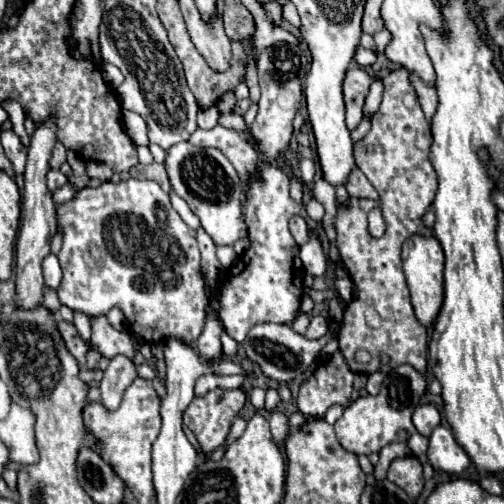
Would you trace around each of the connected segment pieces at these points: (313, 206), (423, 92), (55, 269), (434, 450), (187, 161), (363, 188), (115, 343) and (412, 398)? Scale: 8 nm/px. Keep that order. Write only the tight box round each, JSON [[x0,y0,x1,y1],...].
[[306,198,324,220],[408,72,438,120],[42,256,62,290],[428,424,470,474],[166,142,246,246],[346,166,378,200],[92,316,138,360],[334,364,428,456]]

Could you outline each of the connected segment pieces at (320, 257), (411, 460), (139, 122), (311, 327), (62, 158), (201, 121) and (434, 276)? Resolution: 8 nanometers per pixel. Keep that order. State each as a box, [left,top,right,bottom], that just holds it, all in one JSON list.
[[300,230,326,276],[388,456,424,498],[122,110,148,146],[304,316,328,340],[50,142,66,170],[198,106,218,130],[402,236,444,328]]

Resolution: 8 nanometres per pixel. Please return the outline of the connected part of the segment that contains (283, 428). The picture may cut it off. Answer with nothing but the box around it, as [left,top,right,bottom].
[270,412,288,444]

